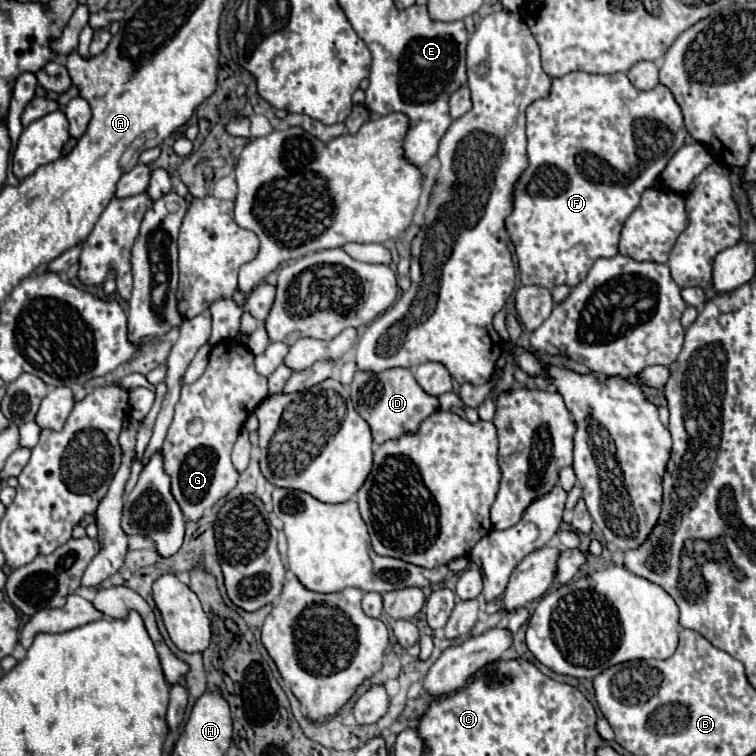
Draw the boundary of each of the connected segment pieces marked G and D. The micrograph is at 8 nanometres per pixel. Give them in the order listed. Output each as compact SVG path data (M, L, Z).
M225 341L215 345L209 353L209 365L205 373L195 383L181 385L181 399L175 405L175 417L163 445L163 467L171 477L171 493L187 519L199 521L207 509L211 509L219 499L227 497L229 491L235 489L239 473L231 463L233 445L243 429L245 419L249 417L249 411L255 411L257 405L267 397L267 379L257 375L253 355L241 341Z
M403 367L387 369L383 373L357 371L351 383L351 401L355 411L369 423L375 443L385 443L389 439L401 437L403 433L417 431L419 423L439 407L437 397L427 395L417 385L413 373Z

